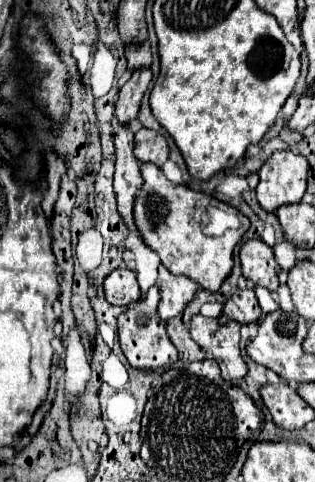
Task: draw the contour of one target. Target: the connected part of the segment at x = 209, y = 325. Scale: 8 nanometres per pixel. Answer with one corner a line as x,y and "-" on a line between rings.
194,315
190,321
190,335
202,349
206,349
218,361
224,379
236,381
248,373
248,367
240,355
238,323
220,325
218,319

